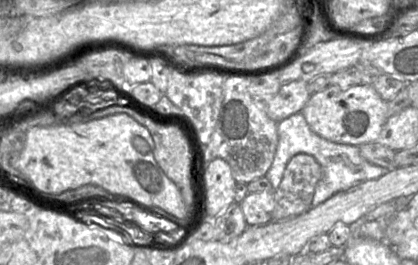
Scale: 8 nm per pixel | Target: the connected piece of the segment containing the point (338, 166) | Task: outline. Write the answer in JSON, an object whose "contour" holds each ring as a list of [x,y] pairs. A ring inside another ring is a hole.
{"contour":[[[301,112],[278,122],[277,132],[277,149],[265,177],[270,181],[272,188],[276,190],[282,181],[288,161],[294,155],[305,153],[313,156],[322,168],[322,176],[315,188],[312,207],[318,206],[336,193],[348,190],[360,182],[378,179],[389,170],[365,160],[360,154],[359,146],[332,142],[321,137],[311,129]]]}

